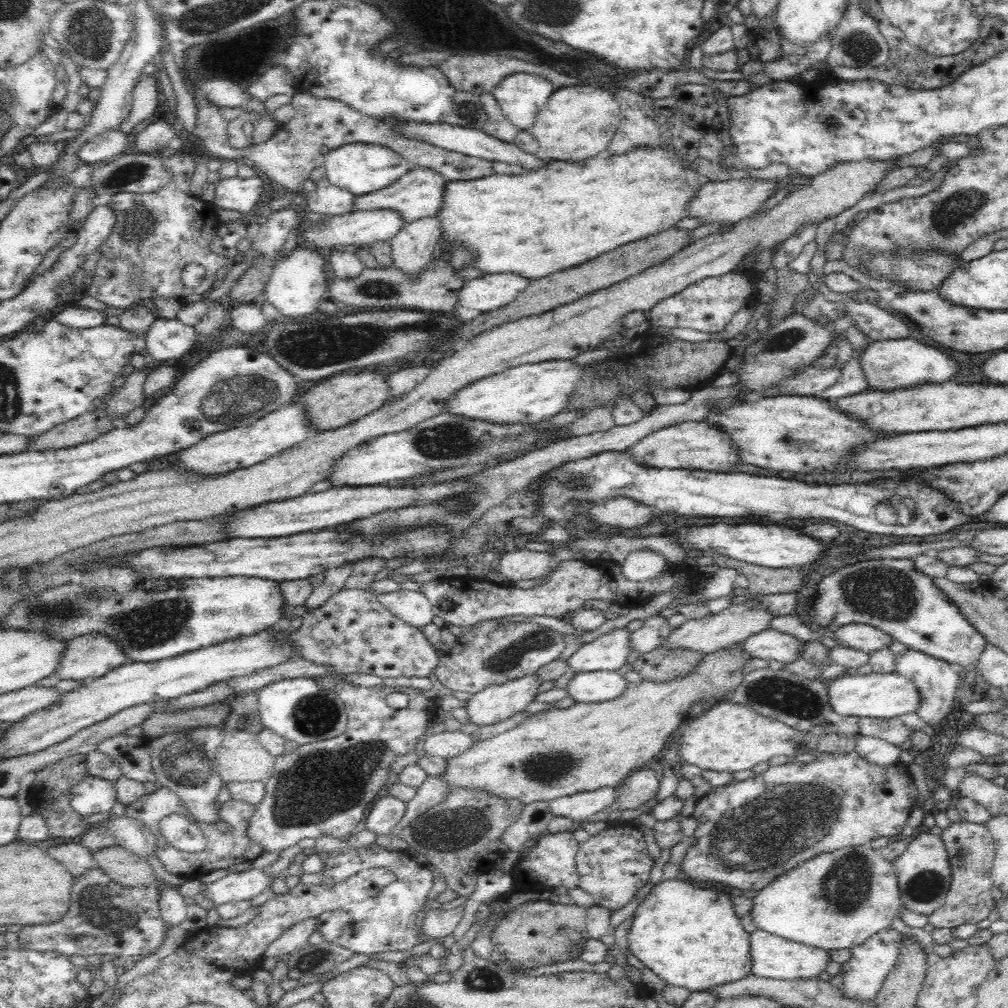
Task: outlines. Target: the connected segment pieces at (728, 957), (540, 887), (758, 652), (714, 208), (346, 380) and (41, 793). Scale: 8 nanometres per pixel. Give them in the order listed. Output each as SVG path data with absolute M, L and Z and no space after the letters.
M662 880L654 884L632 914L627 939L631 954L670 986L682 986L690 991L704 991L751 974L749 934L744 932L740 920L734 916L730 895L712 887L696 887L695 883L689 880Z
M572 831L544 836L526 857L520 858L515 864L512 870L515 880L514 889L543 891L553 890L558 886L566 886L570 889L578 887L580 873L575 861L578 847L579 843L575 840Z
M770 628L748 636L739 646L748 656L767 661L778 660L781 664L801 657L798 653L800 641L796 637Z
M731 179L726 181L710 181L696 190L686 207L686 218L700 219L703 224L734 224L753 217L766 199L776 193L776 183L755 179Z
M360 372L360 374L336 374L322 384L310 388L300 402L311 418L311 425L318 431L346 426L367 414L378 410L391 398L391 385L384 374L378 372Z
M76 755L64 758L55 764L46 766L38 770L36 773L36 781L29 791L29 802L35 810L39 812L48 824L50 838L69 838L77 840L90 827L78 813L69 804L70 789L86 777L85 756Z

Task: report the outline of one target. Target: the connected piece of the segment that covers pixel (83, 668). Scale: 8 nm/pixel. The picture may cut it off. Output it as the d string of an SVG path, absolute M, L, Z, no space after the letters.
M92 633L64 643L60 662L51 676L55 681L88 680L104 676L124 662L127 662L126 655L110 637Z

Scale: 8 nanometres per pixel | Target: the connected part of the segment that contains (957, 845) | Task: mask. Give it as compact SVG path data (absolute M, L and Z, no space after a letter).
M960 820L942 829L939 838L946 849L952 880L944 904L927 915L929 923L935 928L976 924L987 918L992 906L995 906L991 895L991 890L994 888L991 870L995 858L995 844L990 831L985 824Z

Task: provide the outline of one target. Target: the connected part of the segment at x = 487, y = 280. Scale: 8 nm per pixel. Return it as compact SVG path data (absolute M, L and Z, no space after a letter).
M513 273L484 274L466 280L458 292L457 305L490 312L512 302L531 280Z

